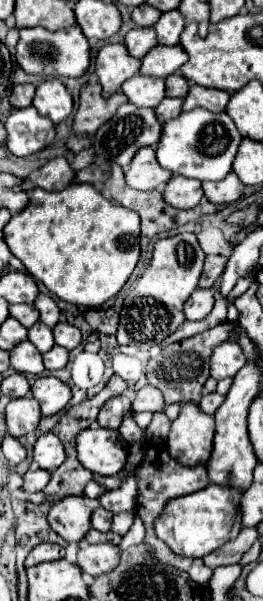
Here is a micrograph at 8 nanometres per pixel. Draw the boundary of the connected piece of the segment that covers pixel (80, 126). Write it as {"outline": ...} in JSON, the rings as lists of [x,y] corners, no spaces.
{"outline":[[[88,82],[80,90],[80,106],[74,116],[72,130],[76,134],[94,134],[116,110],[128,102],[124,92],[116,92],[110,98],[102,98],[100,82]]]}

